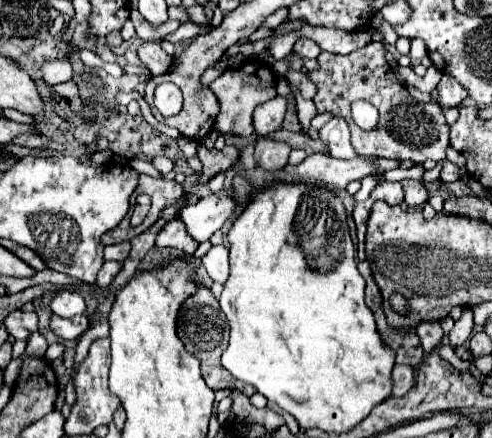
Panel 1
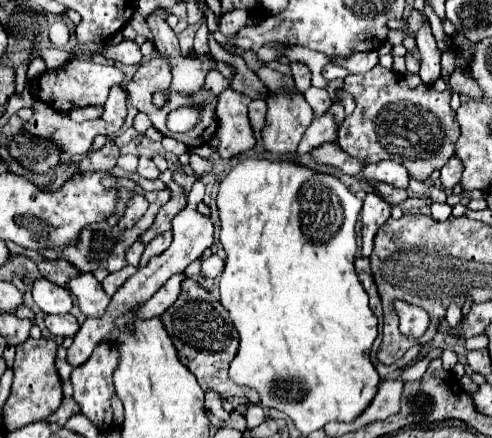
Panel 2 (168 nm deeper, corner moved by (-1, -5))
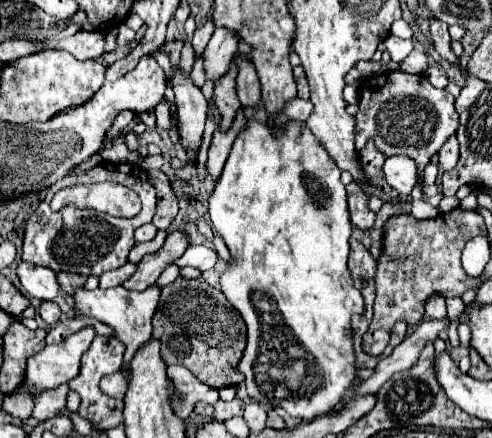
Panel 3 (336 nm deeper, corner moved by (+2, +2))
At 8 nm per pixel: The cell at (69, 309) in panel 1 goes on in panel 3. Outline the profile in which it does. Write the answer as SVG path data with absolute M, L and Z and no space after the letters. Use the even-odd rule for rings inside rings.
M21 261L17 265L17 277L23 285L23 289L41 301L53 301L55 295L59 293L59 283L57 277L51 269L45 269L41 265L29 265Z

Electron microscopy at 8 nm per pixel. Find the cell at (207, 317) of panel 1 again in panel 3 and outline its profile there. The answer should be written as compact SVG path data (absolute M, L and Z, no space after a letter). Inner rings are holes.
M177 277L161 289L159 305L153 315L153 339L161 343L161 359L165 365L183 365L201 383L213 389L243 383L237 363L241 361L247 343L245 321L221 291L213 289L201 277Z

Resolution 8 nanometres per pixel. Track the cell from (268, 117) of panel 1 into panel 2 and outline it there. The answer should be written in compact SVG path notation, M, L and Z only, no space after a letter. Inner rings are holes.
M254 100L250 104L250 110L248 110L248 116L250 116L250 124L256 132L260 132L264 128L264 120L266 120L266 102L264 100Z

